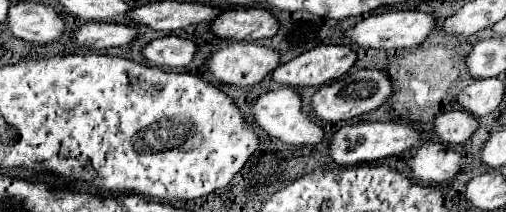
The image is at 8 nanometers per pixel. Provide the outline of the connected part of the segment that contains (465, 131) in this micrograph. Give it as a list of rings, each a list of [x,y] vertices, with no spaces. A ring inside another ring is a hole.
[[[445,111],[433,119],[435,135],[449,145],[465,143],[475,129],[477,121],[467,111]]]

